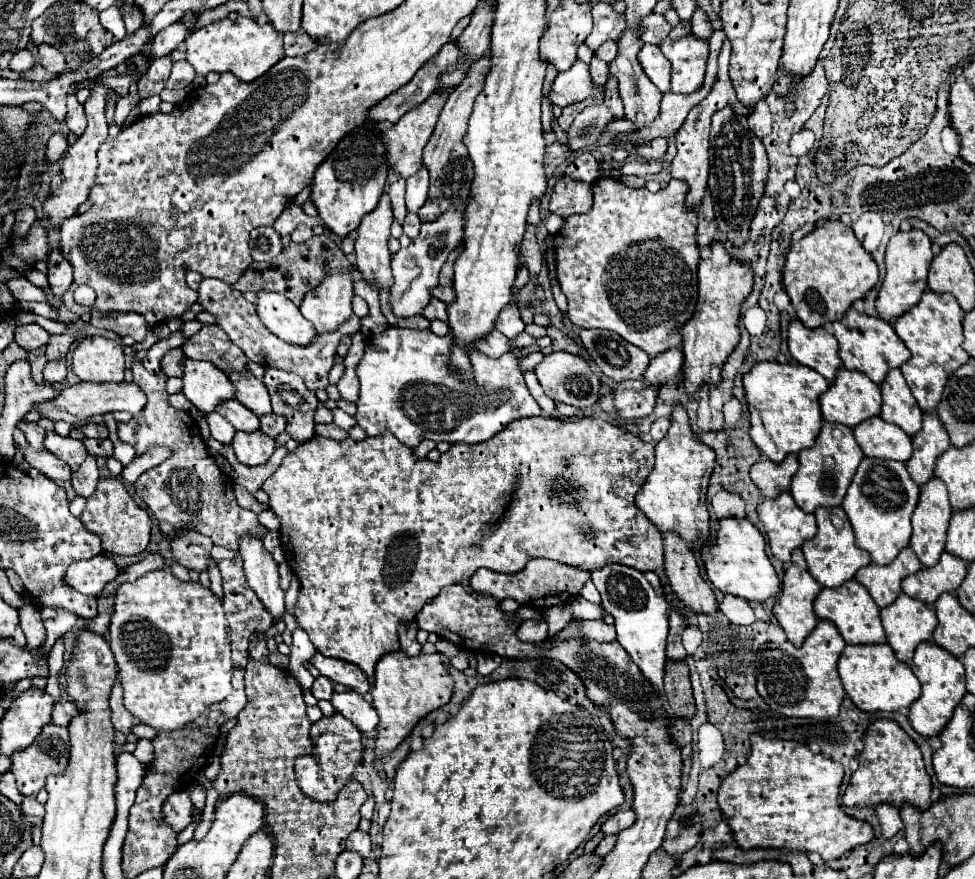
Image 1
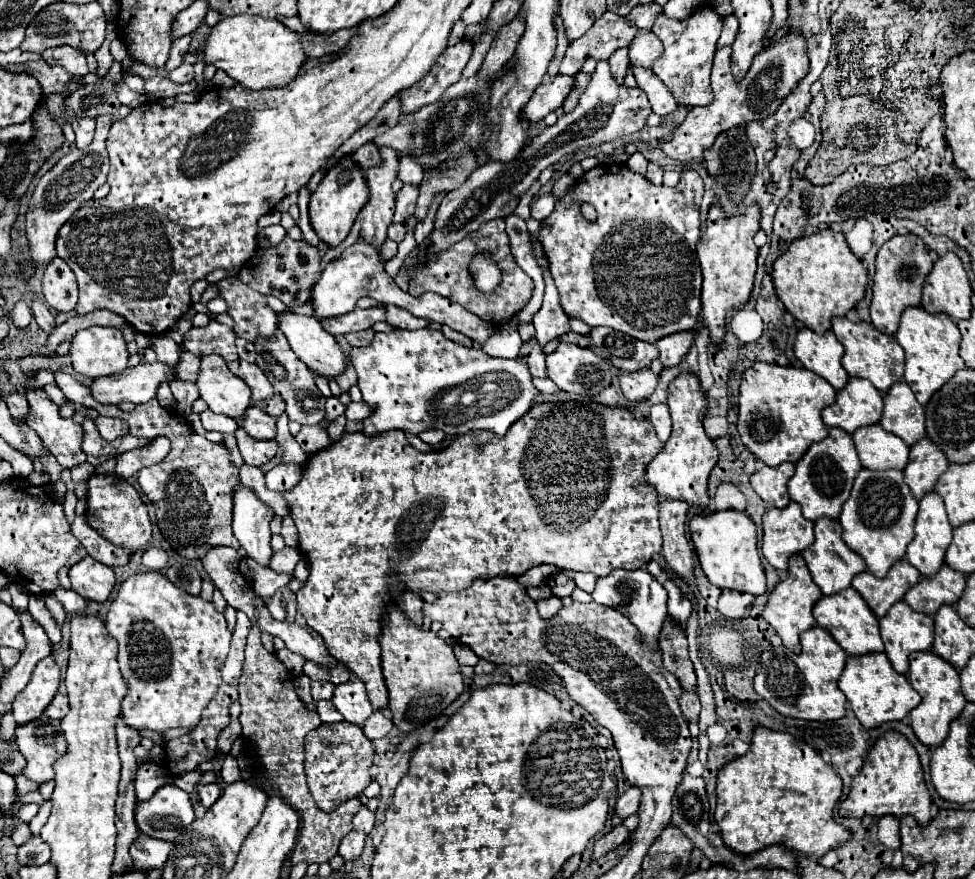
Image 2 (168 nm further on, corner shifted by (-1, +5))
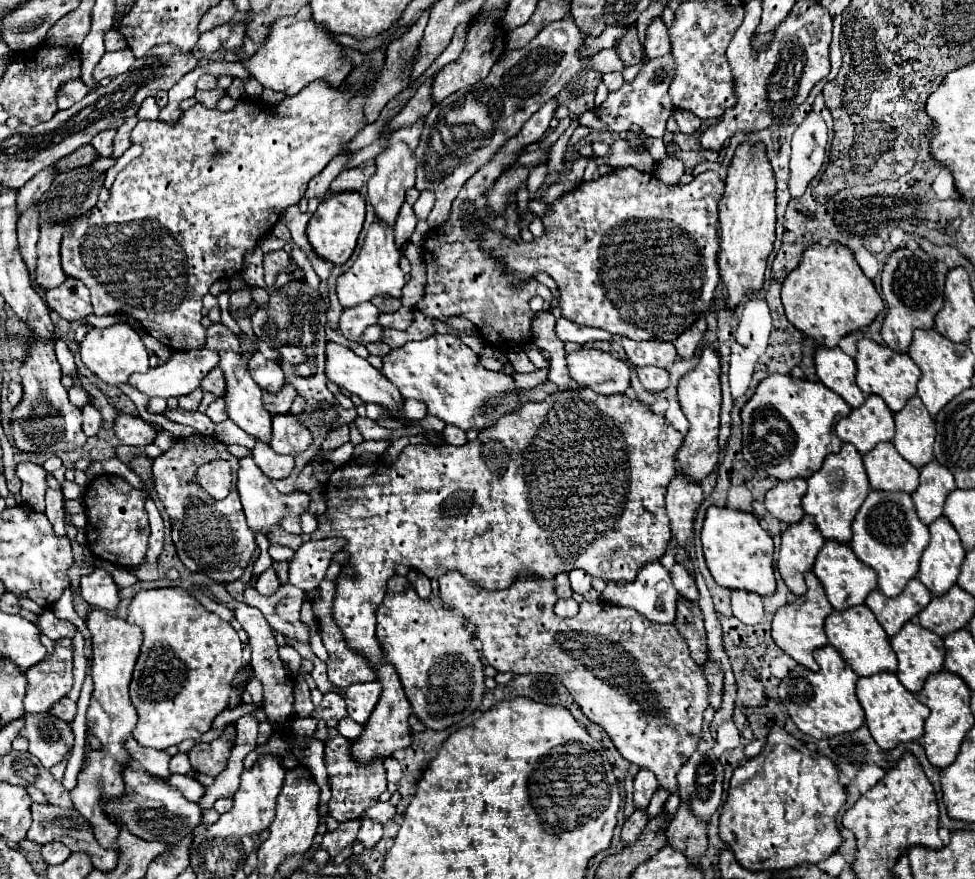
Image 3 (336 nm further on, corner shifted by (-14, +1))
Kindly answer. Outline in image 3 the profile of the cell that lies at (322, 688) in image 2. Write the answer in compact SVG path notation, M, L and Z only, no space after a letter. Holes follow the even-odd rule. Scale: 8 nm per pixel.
M327 693L323 697L323 701L315 707L315 711L311 713L311 717L315 719L323 719L323 721L339 721L343 717L347 717L347 707L345 707L345 699L339 693Z

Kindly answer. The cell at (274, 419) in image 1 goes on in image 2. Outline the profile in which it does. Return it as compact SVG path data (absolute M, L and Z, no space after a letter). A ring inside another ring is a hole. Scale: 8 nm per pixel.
M270 397L270 399L266 399L266 401L258 401L258 403L254 403L258 409L262 409L262 411L266 411L268 415L272 415L274 419L278 419L282 413L284 413L284 401L280 399L280 397Z

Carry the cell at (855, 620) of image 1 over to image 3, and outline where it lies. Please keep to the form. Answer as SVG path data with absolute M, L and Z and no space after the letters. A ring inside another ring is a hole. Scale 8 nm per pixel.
M857 605L845 611L833 611L825 621L825 635L829 639L829 645L837 649L837 653L859 677L875 675L881 671L893 673L897 669L897 657L889 645L889 637L875 619L875 615L867 609L867 605Z

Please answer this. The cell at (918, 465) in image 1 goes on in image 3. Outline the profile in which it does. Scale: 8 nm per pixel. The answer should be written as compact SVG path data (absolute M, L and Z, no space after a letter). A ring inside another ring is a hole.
M931 461L925 467L921 467L921 483L919 483L917 491L911 495L917 517L925 525L935 521L937 517L941 517L945 499L955 489L957 489L955 479L951 477L949 469L945 469L937 461Z

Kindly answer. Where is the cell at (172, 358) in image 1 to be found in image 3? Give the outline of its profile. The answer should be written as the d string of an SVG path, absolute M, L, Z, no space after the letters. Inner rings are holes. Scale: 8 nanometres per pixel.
M215 367L205 379L203 379L203 385L201 385L205 391L211 391L215 397L223 397L225 393L225 377L223 377L223 371L219 367Z

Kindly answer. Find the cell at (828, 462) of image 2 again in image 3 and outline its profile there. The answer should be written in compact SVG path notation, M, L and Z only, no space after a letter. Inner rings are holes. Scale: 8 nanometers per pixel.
M843 445L843 449L837 455L827 455L821 469L817 473L813 473L807 479L807 483L809 483L809 487L807 487L807 493L801 501L803 511L807 515L815 517L815 523L827 541L833 539L837 543L849 543L851 541L851 523L855 519L855 513L859 511L859 507L863 505L863 501L871 489L869 481L867 481L867 473L863 469L861 455L857 453L857 449L853 445ZM833 469L843 469L847 475L847 481L841 487L831 487L827 483L827 475Z

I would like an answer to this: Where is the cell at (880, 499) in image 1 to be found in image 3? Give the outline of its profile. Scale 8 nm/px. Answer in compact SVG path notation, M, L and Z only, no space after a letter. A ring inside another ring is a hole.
M869 491L865 503L861 505L853 521L851 549L861 563L877 573L879 591L885 597L899 595L905 585L919 571L919 557L929 543L929 529L923 525L915 513L911 495L907 493L881 493Z

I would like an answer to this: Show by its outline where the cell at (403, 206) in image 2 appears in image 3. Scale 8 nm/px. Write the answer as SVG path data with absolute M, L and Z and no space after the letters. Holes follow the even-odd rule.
M405 203L401 207L401 211L399 211L399 217L397 217L395 227L393 227L395 229L395 245L397 247L403 247L409 241L415 225L417 225L417 217L413 213L413 207L409 203Z

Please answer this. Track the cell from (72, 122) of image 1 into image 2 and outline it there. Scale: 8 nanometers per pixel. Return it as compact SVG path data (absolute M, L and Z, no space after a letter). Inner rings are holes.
M72 117L72 127L76 133L76 147L84 149L90 145L92 135L94 135L94 119L92 117Z

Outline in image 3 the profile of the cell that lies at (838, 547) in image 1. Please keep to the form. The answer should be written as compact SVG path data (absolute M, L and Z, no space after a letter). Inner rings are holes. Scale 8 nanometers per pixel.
M837 541L825 543L825 547L817 555L813 571L815 571L817 579L823 583L825 595L827 595L827 599L835 611L843 611L843 609L849 609L855 605L863 605L865 597L877 589L875 571L871 567L859 563L859 559L855 557L855 553L851 551L849 545L841 545Z

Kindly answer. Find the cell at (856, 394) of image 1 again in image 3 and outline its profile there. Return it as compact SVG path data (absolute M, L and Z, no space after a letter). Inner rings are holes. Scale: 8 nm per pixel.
M869 395L863 407L853 409L849 417L843 417L835 427L837 437L843 443L857 447L861 455L869 453L881 441L893 441L895 423L893 413L887 409L879 395Z

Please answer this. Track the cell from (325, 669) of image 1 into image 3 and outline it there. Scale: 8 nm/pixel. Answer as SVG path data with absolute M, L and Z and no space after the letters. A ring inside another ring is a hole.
M291 583L279 587L279 591L271 597L255 595L255 589L247 585L245 589L245 603L263 611L267 623L281 631L285 637L301 639L309 643L309 627L299 621L299 609L303 605L303 591L295 589Z

